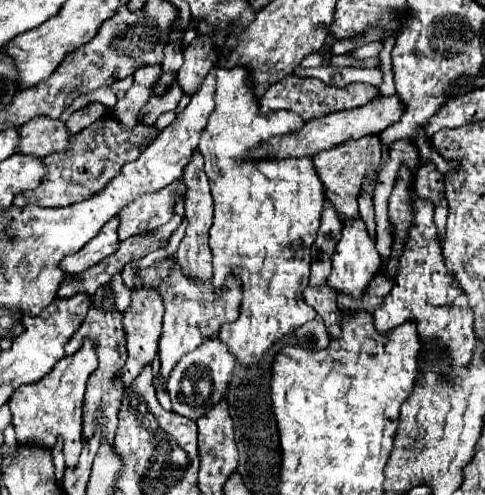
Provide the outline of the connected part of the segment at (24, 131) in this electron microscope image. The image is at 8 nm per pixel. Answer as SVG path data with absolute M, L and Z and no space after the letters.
M35 117L33 121L25 123L19 129L17 153L47 157L51 153L65 149L65 143L69 143L69 133L65 129L65 123L61 123L59 119Z

